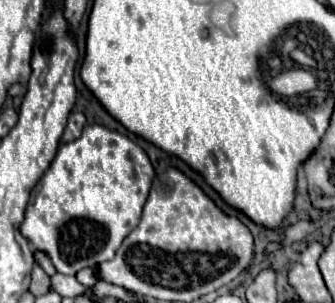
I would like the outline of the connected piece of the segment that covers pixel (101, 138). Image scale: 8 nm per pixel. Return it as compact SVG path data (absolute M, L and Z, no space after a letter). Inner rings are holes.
M87 125L79 139L59 147L55 161L33 187L21 233L35 249L41 249L51 257L59 273L75 275L83 267L97 267L99 263L113 259L123 239L137 227L153 177L153 165L137 143L103 125Z

